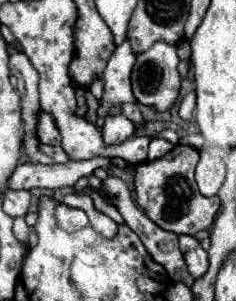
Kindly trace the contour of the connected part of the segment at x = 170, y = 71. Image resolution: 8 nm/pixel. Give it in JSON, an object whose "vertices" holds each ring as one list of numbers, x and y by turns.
{"vertices":[[155,42,147,52,137,54,137,60,133,66,133,76,131,76,135,100,139,104,153,108,155,112,171,110,171,106,177,102,179,90,181,90,181,76,179,76,177,64,179,64,177,48,167,42]]}

